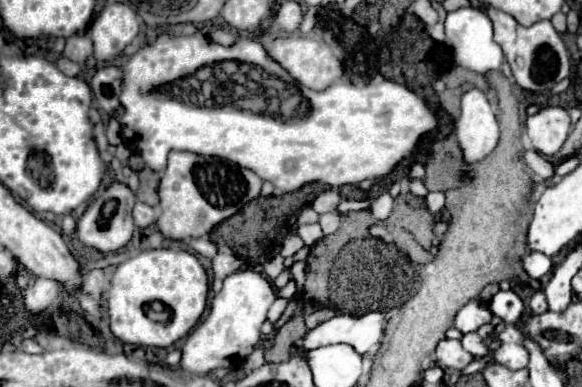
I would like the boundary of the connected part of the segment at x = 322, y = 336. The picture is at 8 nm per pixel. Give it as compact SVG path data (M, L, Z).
M367 311L363 315L335 315L333 319L307 331L307 335L301 339L299 353L315 349L319 345L347 343L355 347L357 353L365 355L367 351L381 345L387 321L389 313L385 311Z

